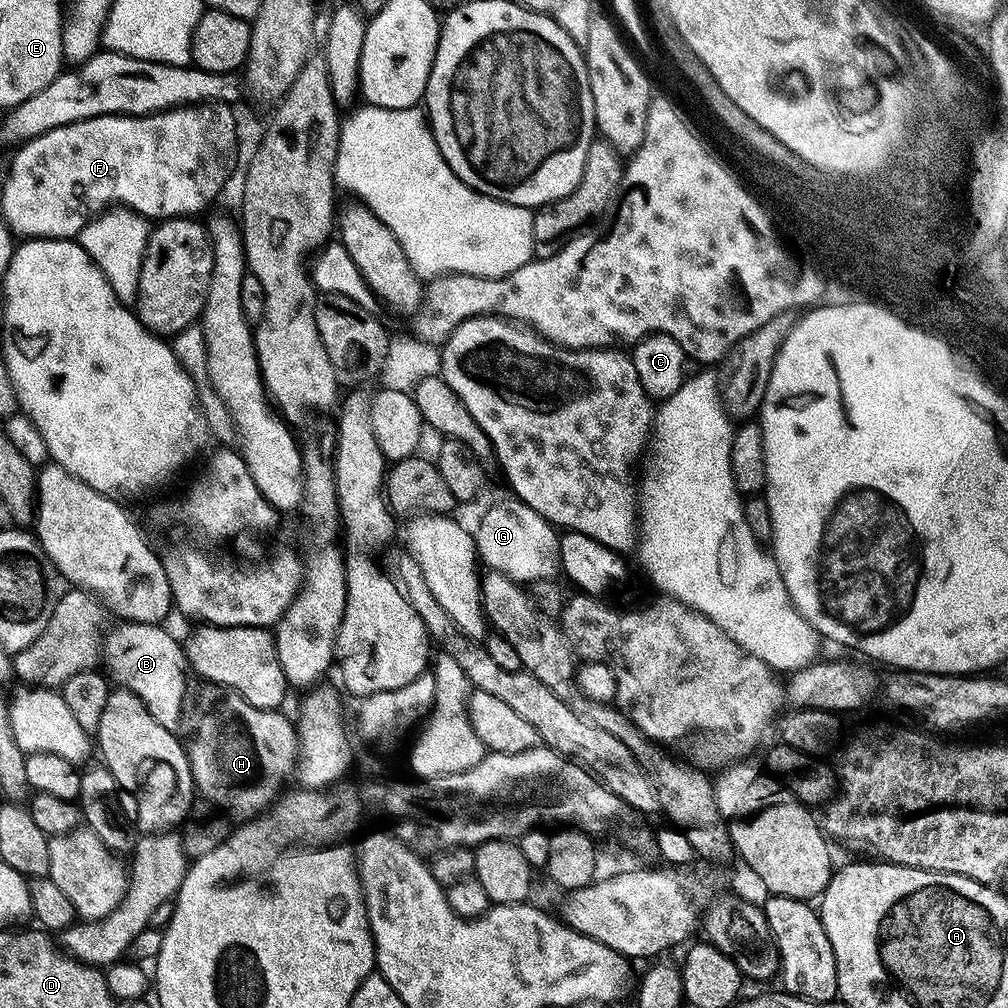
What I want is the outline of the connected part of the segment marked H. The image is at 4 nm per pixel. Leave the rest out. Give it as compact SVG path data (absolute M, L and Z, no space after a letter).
M225 691L224 697L209 712L200 716L192 741L186 744L186 753L195 791L204 800L209 800L213 809L236 822L255 820L262 812L276 803L276 797L285 791L296 767L298 741L293 721L275 708L250 706L237 692Z

